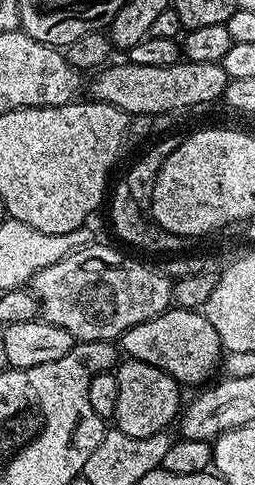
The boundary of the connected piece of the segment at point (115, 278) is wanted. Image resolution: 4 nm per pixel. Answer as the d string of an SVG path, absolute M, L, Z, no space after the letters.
M78 246L63 260L37 271L31 279L31 291L40 306L40 317L44 321L55 324L59 328L67 328L71 336L78 342L113 342L120 339L127 328L135 328L135 324L143 324L143 320L151 320L163 311L170 309L173 299L172 281L168 282L157 270L120 254L113 246Z

